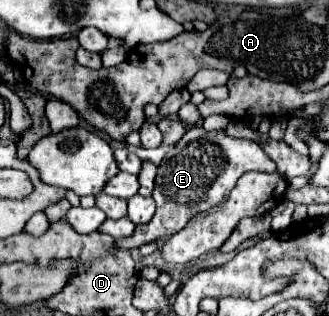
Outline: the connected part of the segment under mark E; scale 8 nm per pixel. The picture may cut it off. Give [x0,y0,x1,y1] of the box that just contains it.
[117,125,277,249]

